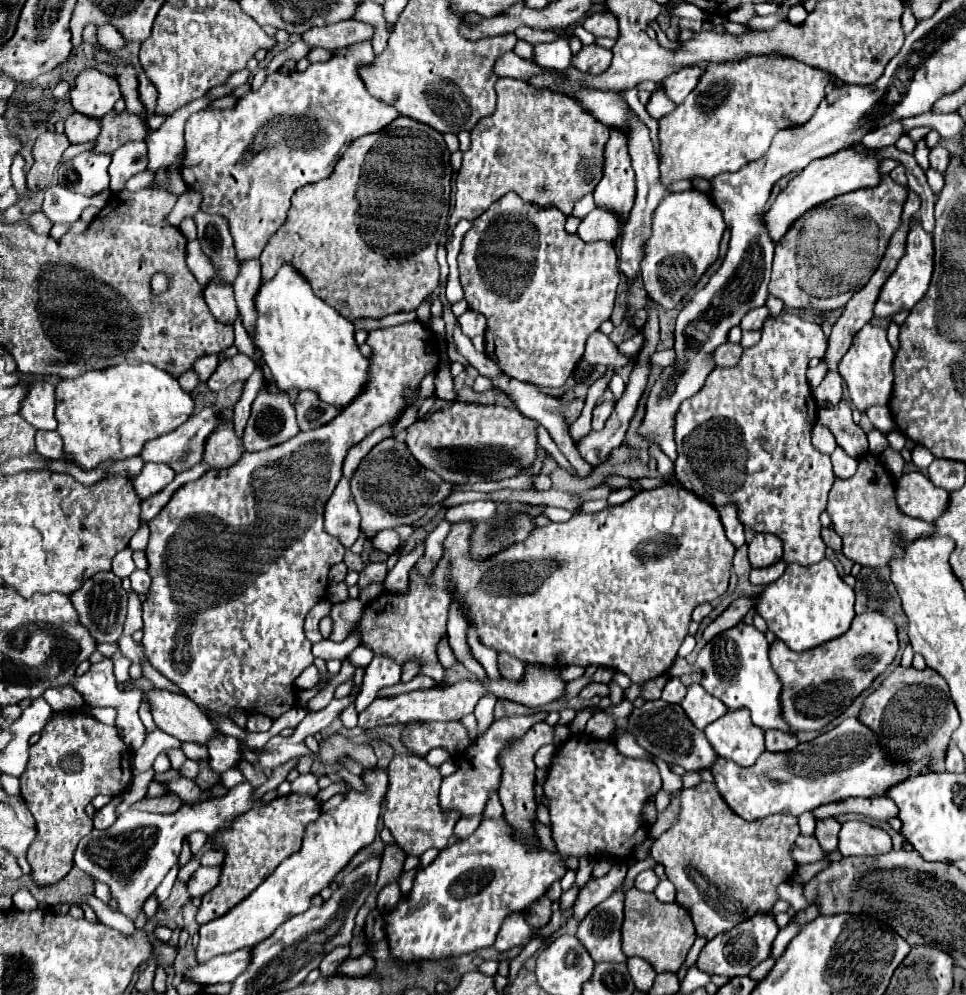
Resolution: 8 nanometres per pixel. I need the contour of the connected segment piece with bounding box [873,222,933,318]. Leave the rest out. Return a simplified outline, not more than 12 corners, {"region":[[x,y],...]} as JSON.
{"region":[[917,222],[873,316],[911,310],[933,272],[933,242]]}

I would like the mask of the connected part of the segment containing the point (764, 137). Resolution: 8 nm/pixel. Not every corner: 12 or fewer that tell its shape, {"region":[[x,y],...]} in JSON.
{"region":[[789,58],[709,64],[659,120],[665,186],[761,158],[825,98]]}

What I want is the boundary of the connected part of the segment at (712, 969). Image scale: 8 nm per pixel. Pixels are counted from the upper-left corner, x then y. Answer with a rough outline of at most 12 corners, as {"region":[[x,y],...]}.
{"region":[[757,914],[715,936],[695,966],[727,978],[749,976],[769,958],[779,926]]}

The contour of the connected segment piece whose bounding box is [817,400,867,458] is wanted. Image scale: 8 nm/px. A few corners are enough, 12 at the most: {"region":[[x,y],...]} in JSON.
{"region":[[847,400],[820,409],[817,423],[829,428],[849,456],[867,452],[867,436],[853,421]]}

